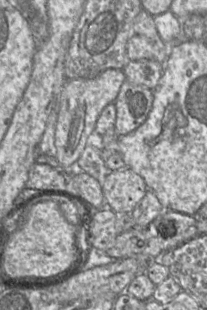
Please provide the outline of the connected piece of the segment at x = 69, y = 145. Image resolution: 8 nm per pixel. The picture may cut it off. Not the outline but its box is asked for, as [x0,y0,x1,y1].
[54,69,126,168]

